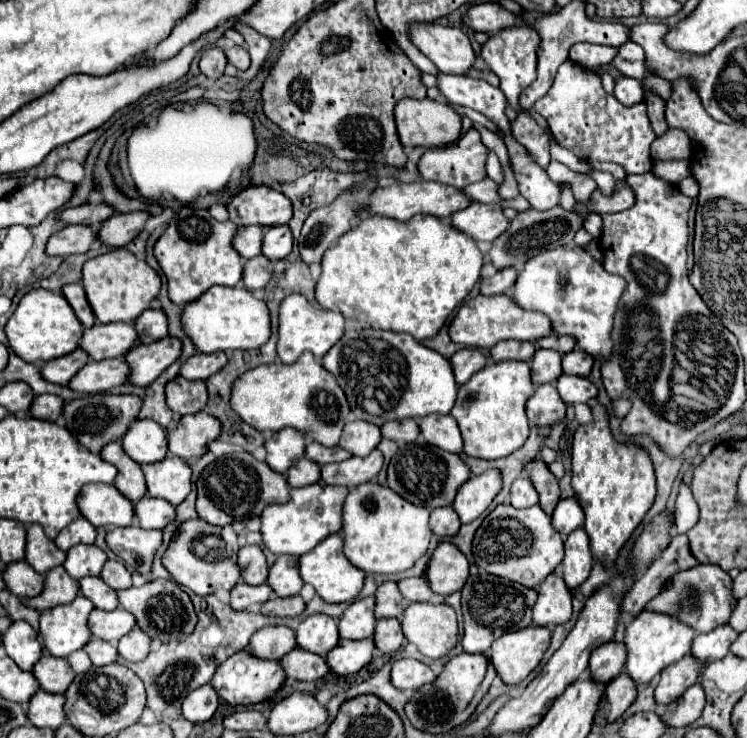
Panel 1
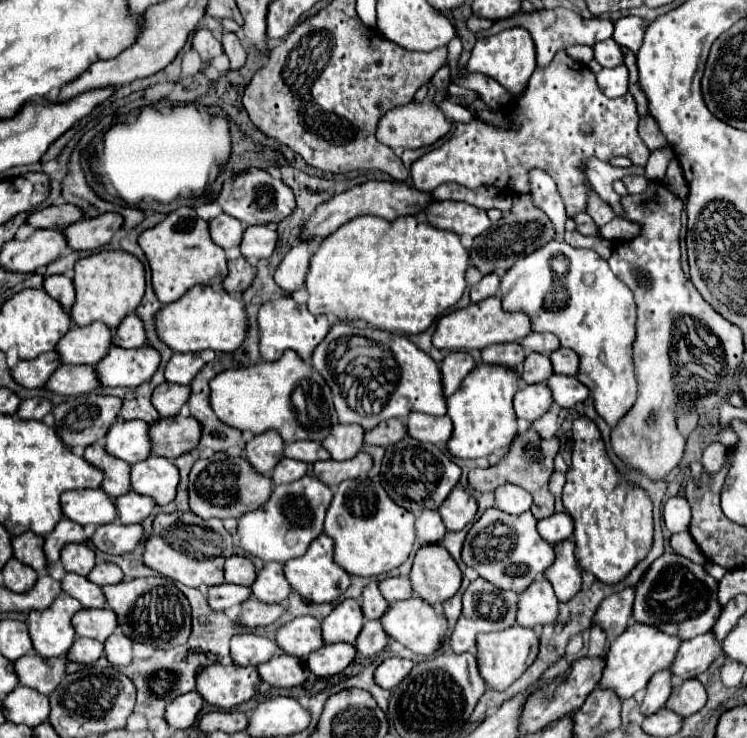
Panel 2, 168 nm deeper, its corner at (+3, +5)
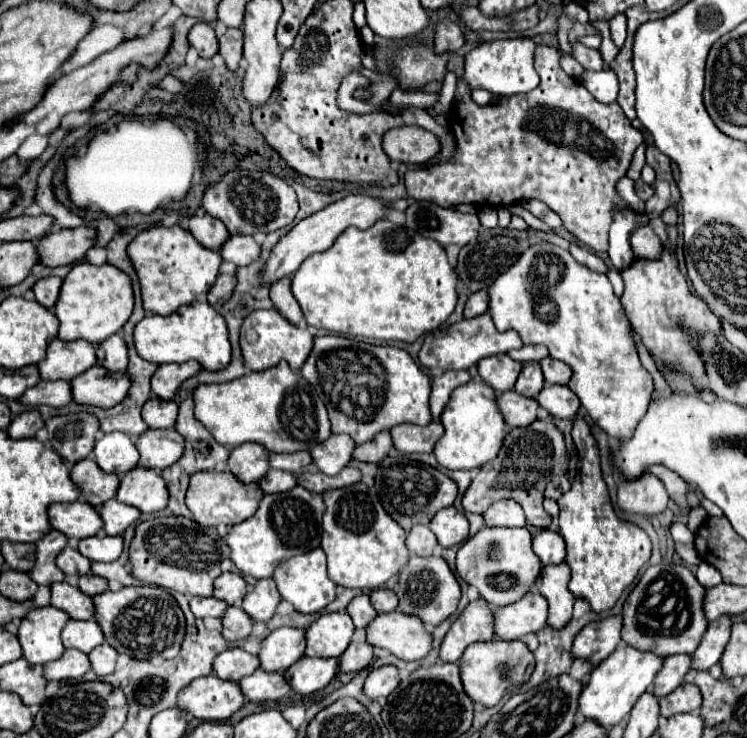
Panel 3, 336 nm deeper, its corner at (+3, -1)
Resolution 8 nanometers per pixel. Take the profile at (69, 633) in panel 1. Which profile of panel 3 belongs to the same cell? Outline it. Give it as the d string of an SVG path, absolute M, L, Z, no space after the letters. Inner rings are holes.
M40 607L30 609L26 617L22 617L18 627L18 641L22 645L22 655L32 665L46 665L58 659L64 653L60 631L66 625L66 613L56 607Z

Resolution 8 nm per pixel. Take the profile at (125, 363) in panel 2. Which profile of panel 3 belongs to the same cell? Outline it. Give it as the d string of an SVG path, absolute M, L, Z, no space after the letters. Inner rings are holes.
M94 365L90 371L74 377L70 381L70 387L74 403L110 409L126 397L126 387L130 387L130 383L126 383L124 373L106 375L106 371Z

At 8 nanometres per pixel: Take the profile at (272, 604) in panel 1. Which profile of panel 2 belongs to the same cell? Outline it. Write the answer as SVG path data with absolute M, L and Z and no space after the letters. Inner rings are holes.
M252 597L242 603L242 615L238 617L238 625L250 627L250 629L264 627L280 619L286 609L288 609L286 603L262 603Z

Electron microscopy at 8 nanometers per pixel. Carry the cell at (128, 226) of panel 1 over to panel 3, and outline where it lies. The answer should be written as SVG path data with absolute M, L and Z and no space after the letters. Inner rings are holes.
M90 227L76 229L58 229L50 235L44 235L36 243L38 263L46 267L62 267L72 265L84 259L86 251L94 245L96 231Z

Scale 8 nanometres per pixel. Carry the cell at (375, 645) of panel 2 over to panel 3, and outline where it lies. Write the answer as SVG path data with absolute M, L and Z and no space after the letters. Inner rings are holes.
M352 641L348 649L338 657L338 671L340 673L356 673L362 671L372 663L372 647L366 641Z

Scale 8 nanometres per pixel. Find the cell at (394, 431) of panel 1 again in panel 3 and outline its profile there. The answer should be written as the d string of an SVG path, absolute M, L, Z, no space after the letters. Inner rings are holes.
M382 431L378 433L374 439L358 445L354 451L352 451L352 459L356 461L366 461L366 463L380 463L388 451L392 449L392 443L390 443L390 433L388 431Z

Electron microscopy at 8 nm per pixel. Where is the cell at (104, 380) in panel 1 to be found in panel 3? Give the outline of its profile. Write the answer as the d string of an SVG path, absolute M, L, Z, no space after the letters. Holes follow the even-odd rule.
M40 381L34 387L26 389L22 397L18 397L18 403L38 407L38 405L50 405L50 407L64 407L70 403L70 385L68 383L50 383Z

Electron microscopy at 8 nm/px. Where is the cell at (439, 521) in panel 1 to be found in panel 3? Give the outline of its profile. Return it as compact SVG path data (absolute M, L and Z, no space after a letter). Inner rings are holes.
M414 525L412 531L406 537L406 547L410 553L420 557L430 557L432 549L438 545L434 539L434 533L428 529L428 525Z

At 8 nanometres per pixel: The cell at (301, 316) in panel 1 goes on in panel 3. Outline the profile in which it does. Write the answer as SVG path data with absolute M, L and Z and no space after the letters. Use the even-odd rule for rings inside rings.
M260 309L250 313L240 329L240 349L242 349L242 359L244 367L250 371L264 371L274 365L278 365L280 359L286 359L288 365L292 367L294 373L300 371L302 363L306 361L306 355L310 353L314 337L308 333L308 329L300 327L290 327L282 315L274 309Z

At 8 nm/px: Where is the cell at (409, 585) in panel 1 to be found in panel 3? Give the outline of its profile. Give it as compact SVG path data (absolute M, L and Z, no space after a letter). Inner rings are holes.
M374 589L370 591L370 603L378 613L390 613L398 607L398 597L394 595L394 591Z

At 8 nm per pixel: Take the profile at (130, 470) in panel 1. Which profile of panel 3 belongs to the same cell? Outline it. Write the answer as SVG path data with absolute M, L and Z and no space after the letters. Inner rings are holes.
M82 459L70 469L70 479L78 485L82 497L92 505L100 507L112 499L118 491L118 475L104 473L92 459Z

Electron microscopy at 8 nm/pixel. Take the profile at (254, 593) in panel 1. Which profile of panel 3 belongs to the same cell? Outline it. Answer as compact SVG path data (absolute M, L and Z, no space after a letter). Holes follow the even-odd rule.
M190 597L190 611L196 617L222 617L222 611L226 611L226 603L220 603L214 597Z

